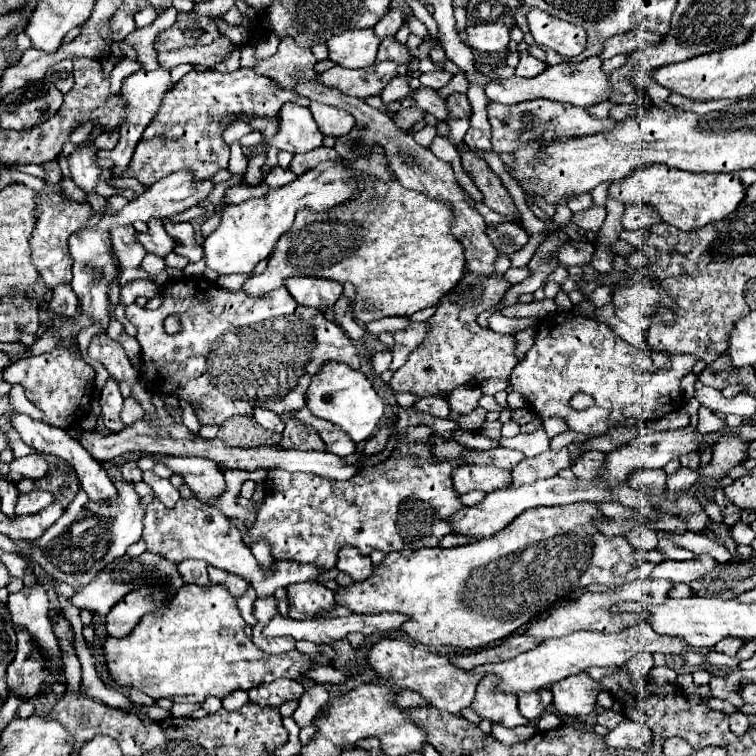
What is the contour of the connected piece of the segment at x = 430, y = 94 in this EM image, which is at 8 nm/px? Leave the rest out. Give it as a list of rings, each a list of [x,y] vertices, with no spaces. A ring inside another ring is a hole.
[[[422,86],[422,88],[412,92],[412,98],[416,100],[418,106],[422,106],[422,110],[426,110],[432,116],[436,116],[438,120],[446,118],[446,100],[442,100],[436,90]]]

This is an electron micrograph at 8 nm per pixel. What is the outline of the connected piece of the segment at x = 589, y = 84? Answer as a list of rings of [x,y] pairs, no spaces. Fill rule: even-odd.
[[[590,56],[582,62],[564,62],[558,66],[548,66],[540,76],[534,78],[518,78],[512,76],[502,82],[488,82],[486,84],[486,96],[492,102],[500,104],[518,104],[524,100],[534,100],[534,98],[546,98],[546,100],[556,100],[572,106],[582,106],[590,108],[600,102],[606,102],[614,96],[612,82],[610,82],[610,72],[602,70],[602,58],[600,56]]]

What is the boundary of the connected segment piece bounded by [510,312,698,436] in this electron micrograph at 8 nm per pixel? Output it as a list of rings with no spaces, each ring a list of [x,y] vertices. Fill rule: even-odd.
[[[556,312],[542,320],[538,328],[536,342],[518,368],[514,368],[510,384],[540,416],[562,416],[570,430],[600,436],[624,416],[658,420],[682,406],[680,378],[692,372],[692,366],[698,360],[696,356],[668,356],[672,366],[656,368],[648,354],[622,340],[608,324],[580,314],[572,316]],[[576,392],[592,396],[594,404],[582,412],[572,410],[568,402]]]

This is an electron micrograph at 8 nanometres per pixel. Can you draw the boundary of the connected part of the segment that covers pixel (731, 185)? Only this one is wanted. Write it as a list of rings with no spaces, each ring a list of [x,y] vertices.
[[[652,164],[630,172],[626,178],[610,184],[610,196],[624,204],[652,204],[664,222],[676,226],[678,230],[702,228],[710,222],[722,220],[744,200],[746,186],[738,174],[718,174],[718,176],[698,176],[694,172],[668,168],[662,164]]]

